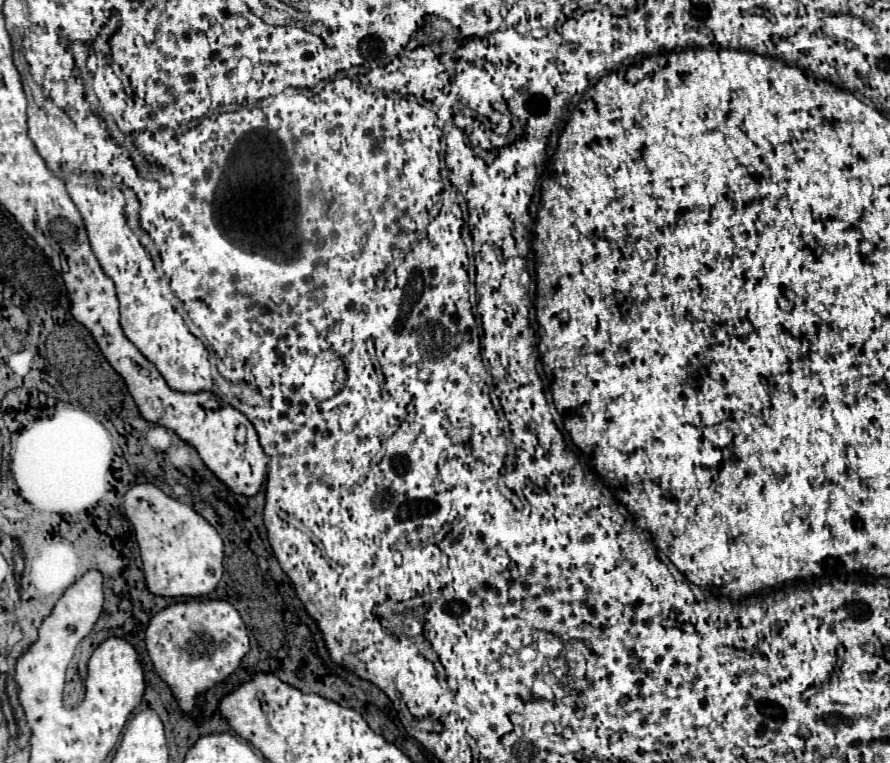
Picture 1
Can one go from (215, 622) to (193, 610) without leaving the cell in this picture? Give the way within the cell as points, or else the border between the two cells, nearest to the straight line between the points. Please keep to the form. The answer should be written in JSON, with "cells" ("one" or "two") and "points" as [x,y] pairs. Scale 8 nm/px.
{"cells":"one","points":[[203,621]]}

